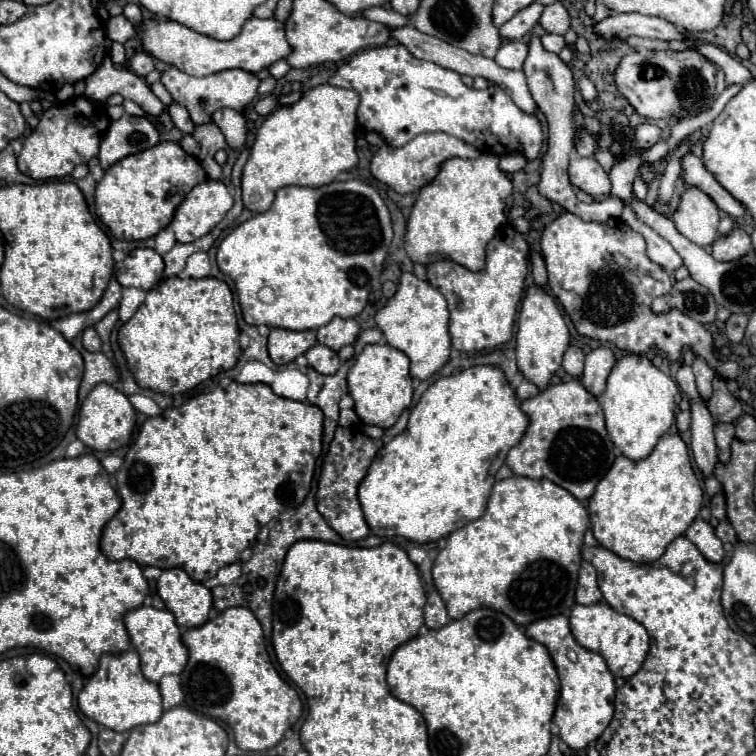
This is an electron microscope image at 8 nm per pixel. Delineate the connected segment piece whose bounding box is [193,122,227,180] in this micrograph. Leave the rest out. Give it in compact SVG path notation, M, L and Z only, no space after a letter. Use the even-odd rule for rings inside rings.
M209 122L209 124L197 126L195 132L193 132L193 138L201 146L201 152L199 152L197 160L201 162L203 170L207 172L207 178L209 180L219 180L221 166L215 162L215 152L221 150L221 148L227 148L225 136L221 134L221 130L213 122Z

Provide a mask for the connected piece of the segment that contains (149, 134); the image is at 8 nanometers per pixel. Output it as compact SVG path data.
M123 114L119 120L111 122L105 138L99 144L99 162L107 170L125 156L143 152L159 142L159 132L149 118Z

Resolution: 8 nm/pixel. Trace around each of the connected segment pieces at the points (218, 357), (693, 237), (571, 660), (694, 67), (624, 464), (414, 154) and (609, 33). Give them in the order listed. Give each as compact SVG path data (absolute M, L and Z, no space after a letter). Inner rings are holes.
M167 278L147 292L145 302L137 308L135 316L119 330L119 346L127 358L141 388L149 388L161 394L185 394L207 378L217 376L235 366L241 356L239 326L233 308L233 294L223 280L217 278Z
M687 188L681 196L681 204L673 214L675 228L687 240L697 246L711 246L717 238L719 226L719 208L707 194L695 188Z
M551 616L537 620L525 628L525 634L535 642L543 644L551 654L559 680L561 680L561 694L557 700L557 710L553 722L559 726L561 740L571 750L587 748L593 740L597 740L603 730L609 726L613 718L613 700L615 700L615 680L609 672L605 660L583 646L579 646L569 630L567 616Z
M653 50L653 52L629 52L615 68L615 86L623 98L643 118L689 118L703 110L709 110L715 98L725 90L723 72L697 52L683 50Z
M665 434L647 460L633 462L617 456L607 476L597 484L589 500L593 536L599 546L613 554L637 564L649 564L663 556L669 542L685 534L697 518L701 502L703 490L693 474L687 444L679 434Z
M435 132L435 134L419 134L415 136L411 142L407 142L401 148L391 148L391 146L381 146L373 160L371 160L371 174L391 186L395 192L399 194L417 194L423 186L431 184L435 180L435 176L439 174L439 168L445 160L455 158L455 156L463 156L463 158L479 158L479 150L455 136L443 134L443 132Z
M613 14L595 24L595 34L605 40L627 38L627 36L645 36L645 38L659 38L659 40L685 40L685 32L677 30L671 22L645 16L645 14Z

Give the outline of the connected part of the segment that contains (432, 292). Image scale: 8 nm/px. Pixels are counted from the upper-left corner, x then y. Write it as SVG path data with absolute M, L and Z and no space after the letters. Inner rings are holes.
M405 272L401 276L399 288L393 298L381 308L375 316L377 326L385 334L385 340L389 346L395 350L403 352L411 366L409 372L417 380L427 380L435 372L439 372L445 362L449 360L451 352L451 336L449 336L449 310L447 310L447 300L443 294L433 288L429 282L419 280L415 274Z

